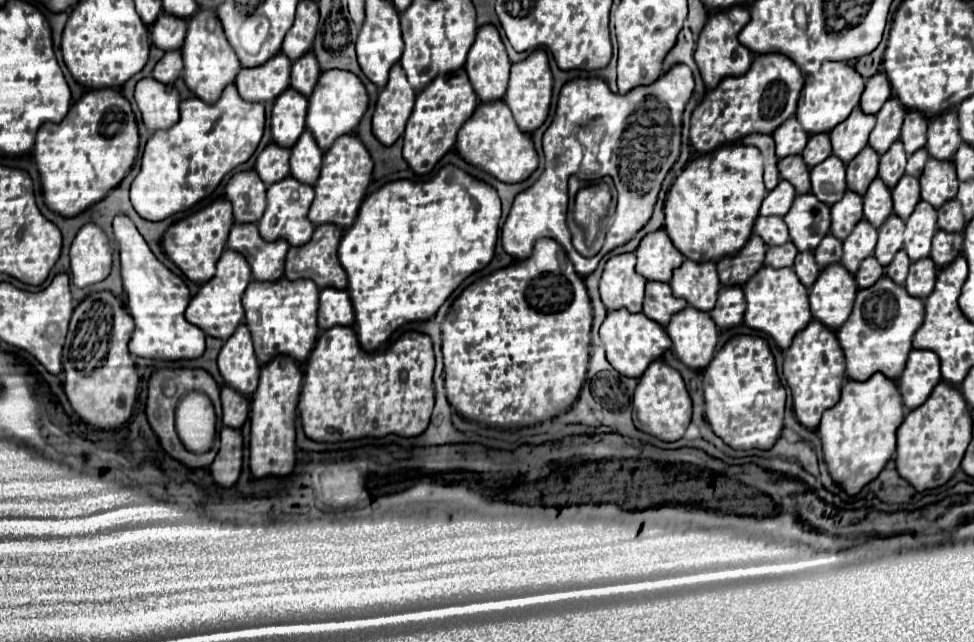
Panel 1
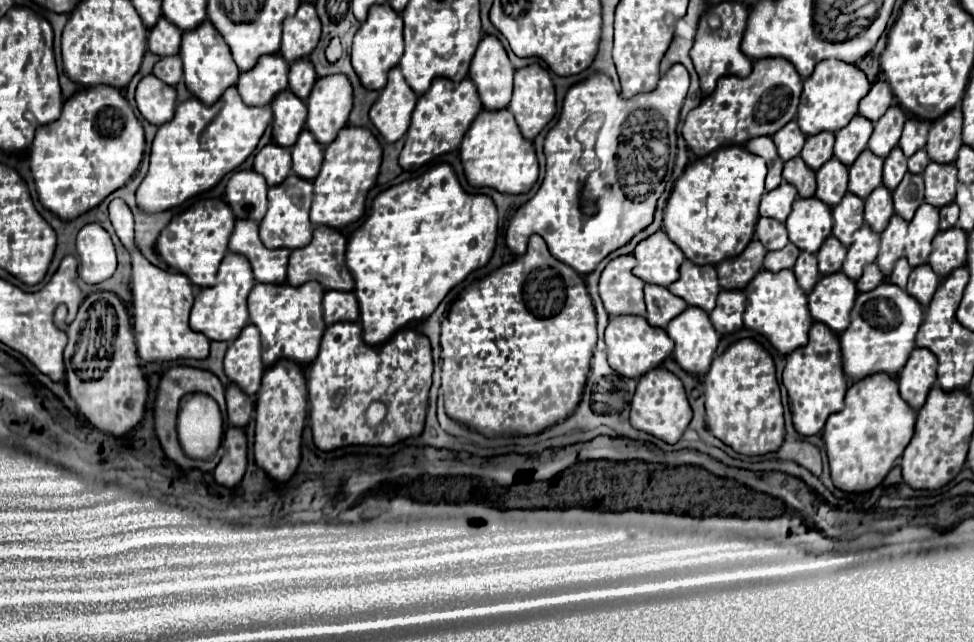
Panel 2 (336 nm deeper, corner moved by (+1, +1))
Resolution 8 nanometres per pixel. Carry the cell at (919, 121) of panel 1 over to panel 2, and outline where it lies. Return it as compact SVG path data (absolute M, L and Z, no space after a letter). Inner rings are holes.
M908 118L908 122L904 124L904 132L902 132L900 144L898 144L908 158L910 158L916 150L920 150L920 148L926 146L928 130L930 130L930 122L918 120L918 118Z

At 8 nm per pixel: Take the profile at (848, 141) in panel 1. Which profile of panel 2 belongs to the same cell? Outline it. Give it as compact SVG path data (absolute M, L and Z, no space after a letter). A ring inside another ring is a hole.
M854 116L848 126L836 132L834 156L842 164L852 166L854 160L860 156L860 152L866 148L870 134L872 134L872 122L862 116Z

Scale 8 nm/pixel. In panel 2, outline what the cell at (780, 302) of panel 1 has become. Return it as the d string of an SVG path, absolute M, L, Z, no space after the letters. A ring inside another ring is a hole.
M760 270L744 290L748 298L748 306L744 312L744 324L748 328L756 330L758 334L764 334L770 340L770 344L782 354L790 354L792 350L808 342L808 330L814 320L808 314L806 294L804 290L800 290L792 270L780 270L776 274L768 270Z

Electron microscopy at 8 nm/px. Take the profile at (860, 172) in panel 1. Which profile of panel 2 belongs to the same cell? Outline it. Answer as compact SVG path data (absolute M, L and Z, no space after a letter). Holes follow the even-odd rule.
M864 150L860 158L850 166L848 190L860 198L866 198L874 188L882 184L882 164L884 160L870 150Z

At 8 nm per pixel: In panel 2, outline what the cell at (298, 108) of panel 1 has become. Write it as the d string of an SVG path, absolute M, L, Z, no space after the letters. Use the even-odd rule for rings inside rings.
M290 90L280 92L272 100L272 112L274 112L274 122L272 122L272 134L274 142L280 146L292 146L304 128L306 122L306 104L296 98Z

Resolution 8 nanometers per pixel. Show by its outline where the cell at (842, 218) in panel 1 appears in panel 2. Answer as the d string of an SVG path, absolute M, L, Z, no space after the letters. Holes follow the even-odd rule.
M846 194L838 206L832 208L834 228L832 234L844 244L852 244L852 234L864 224L864 200L856 194Z

